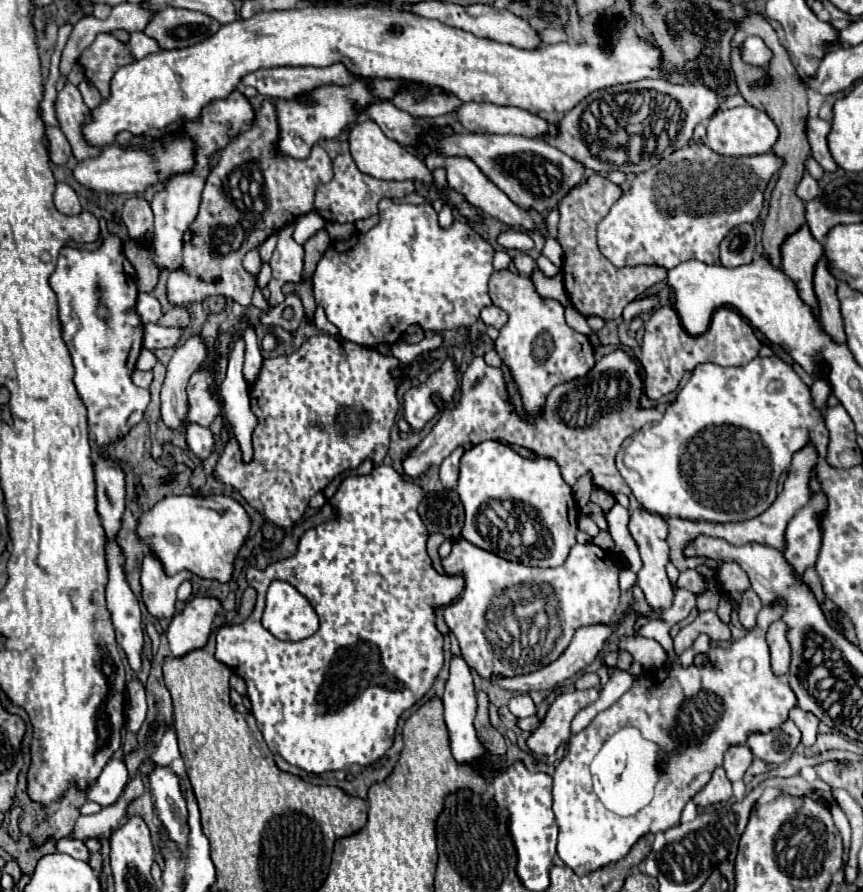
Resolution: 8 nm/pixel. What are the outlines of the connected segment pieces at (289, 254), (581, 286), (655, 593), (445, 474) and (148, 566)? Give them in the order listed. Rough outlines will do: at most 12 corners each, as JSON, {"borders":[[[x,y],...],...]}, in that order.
{"borders":[[[291,227],[277,233],[271,255],[271,305],[283,301],[281,287],[299,283],[303,247]],[[603,175],[559,203],[563,281],[585,317],[619,319],[663,267],[619,269],[597,223],[621,189]],[[635,509],[629,531],[643,569],[637,585],[655,611],[673,603],[667,523]],[[473,443],[461,445],[441,463],[441,483],[445,489],[457,485],[461,455]],[[153,553],[141,569],[143,603],[157,619],[175,615],[177,587],[191,579],[165,575]]]}

